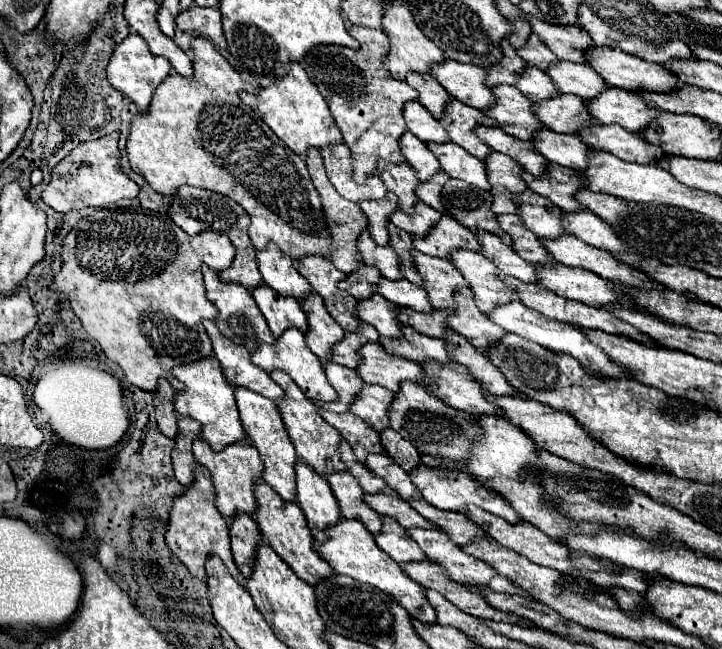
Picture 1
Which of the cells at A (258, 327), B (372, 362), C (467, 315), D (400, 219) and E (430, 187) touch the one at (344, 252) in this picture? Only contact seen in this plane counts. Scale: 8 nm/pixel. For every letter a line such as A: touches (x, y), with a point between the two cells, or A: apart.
A: apart
B: apart
C: apart
D: apart
E: apart

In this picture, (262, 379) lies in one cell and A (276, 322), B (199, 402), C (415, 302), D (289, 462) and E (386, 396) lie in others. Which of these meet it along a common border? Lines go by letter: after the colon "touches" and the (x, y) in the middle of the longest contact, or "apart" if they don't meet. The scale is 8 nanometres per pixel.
A: apart
B: touches (221, 371)
C: apart
D: touches (257, 393)
E: apart

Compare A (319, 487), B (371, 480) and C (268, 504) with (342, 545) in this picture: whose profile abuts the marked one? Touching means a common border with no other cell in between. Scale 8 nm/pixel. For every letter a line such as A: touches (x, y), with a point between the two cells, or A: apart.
A: touches (327, 532)
B: apart
C: touches (323, 557)

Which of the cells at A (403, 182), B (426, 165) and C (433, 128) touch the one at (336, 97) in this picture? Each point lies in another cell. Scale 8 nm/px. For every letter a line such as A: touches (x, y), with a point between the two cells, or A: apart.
A: touches (386, 161)
B: touches (401, 148)
C: touches (404, 111)

